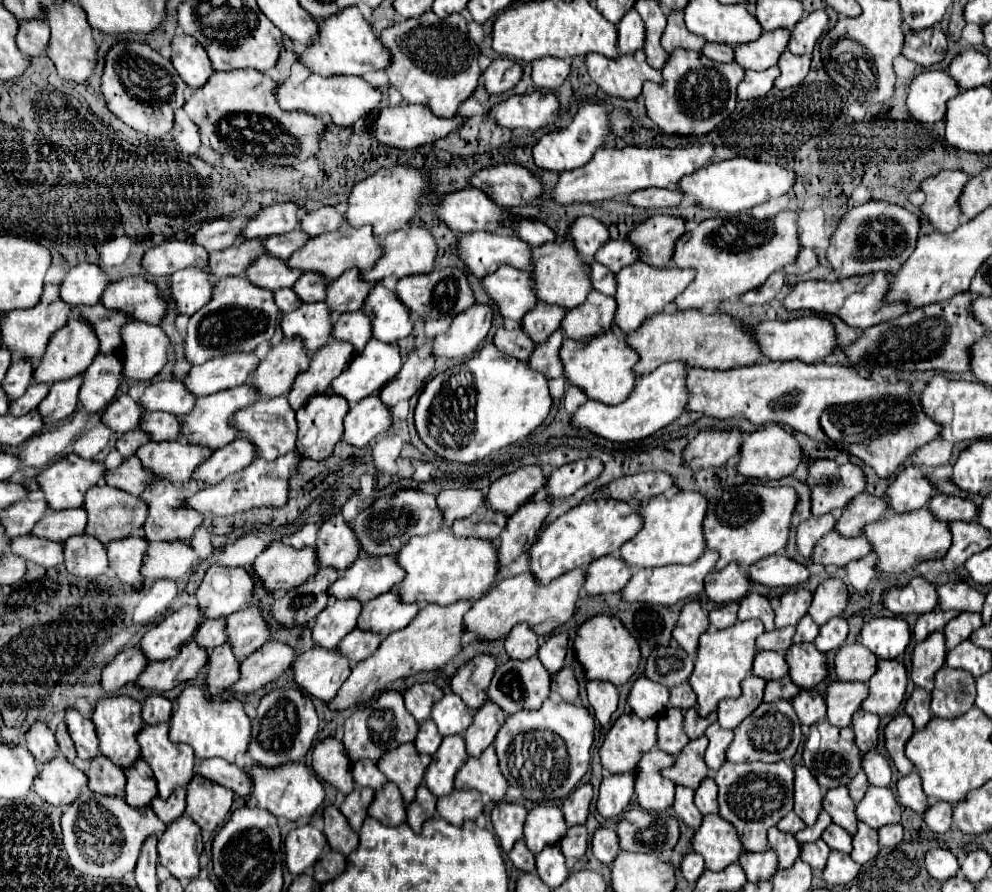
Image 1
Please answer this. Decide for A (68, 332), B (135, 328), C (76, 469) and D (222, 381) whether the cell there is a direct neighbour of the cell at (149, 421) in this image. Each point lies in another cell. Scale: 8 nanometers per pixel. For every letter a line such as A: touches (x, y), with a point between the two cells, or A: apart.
A: apart
B: apart
C: apart
D: apart

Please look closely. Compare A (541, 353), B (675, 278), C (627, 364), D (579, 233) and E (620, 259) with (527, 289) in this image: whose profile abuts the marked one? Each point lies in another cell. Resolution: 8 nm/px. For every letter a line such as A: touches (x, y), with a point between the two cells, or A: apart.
A: apart
B: apart
C: apart
D: apart
E: apart

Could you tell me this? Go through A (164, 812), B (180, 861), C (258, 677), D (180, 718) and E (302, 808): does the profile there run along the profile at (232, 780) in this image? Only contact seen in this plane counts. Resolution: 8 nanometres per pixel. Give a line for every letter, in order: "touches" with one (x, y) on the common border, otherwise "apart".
A: apart
B: apart
C: apart
D: touches (219, 757)
E: touches (250, 781)

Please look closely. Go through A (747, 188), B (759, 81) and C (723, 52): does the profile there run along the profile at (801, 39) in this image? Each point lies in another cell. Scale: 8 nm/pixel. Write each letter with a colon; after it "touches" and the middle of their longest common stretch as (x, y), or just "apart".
A: apart
B: apart
C: apart

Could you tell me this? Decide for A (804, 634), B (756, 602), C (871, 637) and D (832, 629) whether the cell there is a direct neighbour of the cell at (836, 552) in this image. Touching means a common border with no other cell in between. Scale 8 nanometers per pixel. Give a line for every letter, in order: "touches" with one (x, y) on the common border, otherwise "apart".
A: apart
B: apart
C: apart
D: apart

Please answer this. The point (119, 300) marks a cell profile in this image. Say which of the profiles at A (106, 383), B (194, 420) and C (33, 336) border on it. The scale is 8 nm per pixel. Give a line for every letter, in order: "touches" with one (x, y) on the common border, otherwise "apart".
A: apart
B: apart
C: apart

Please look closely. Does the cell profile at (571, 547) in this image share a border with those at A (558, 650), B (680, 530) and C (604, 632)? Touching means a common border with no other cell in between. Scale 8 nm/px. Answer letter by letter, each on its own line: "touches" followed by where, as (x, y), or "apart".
A: apart
B: touches (637, 532)
C: apart

